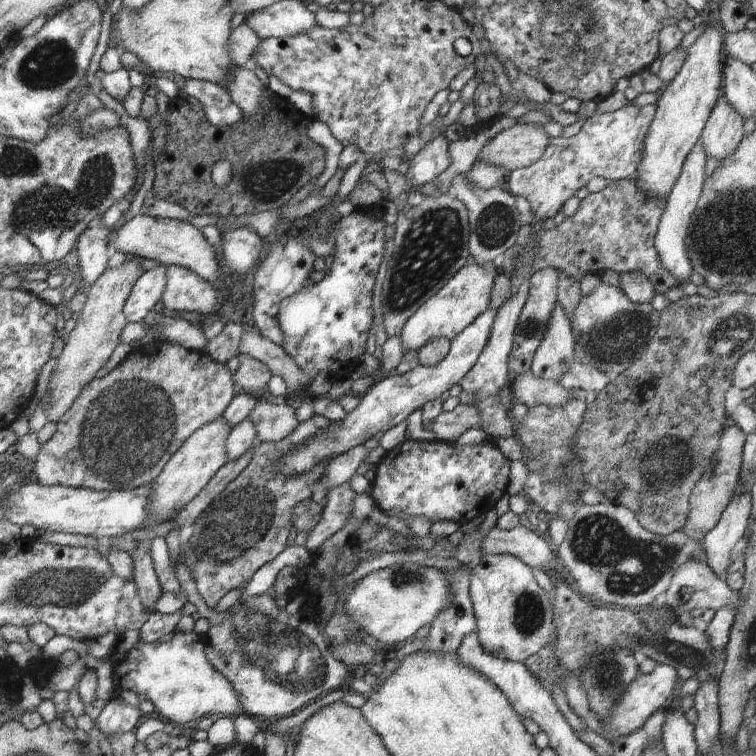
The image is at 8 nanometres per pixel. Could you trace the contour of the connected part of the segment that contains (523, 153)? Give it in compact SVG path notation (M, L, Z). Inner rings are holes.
M516 123L493 136L478 159L498 165L509 173L540 160L549 141L550 137L541 125Z

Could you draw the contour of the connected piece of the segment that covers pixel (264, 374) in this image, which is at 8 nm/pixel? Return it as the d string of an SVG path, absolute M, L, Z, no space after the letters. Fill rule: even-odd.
M244 353L238 354L239 368L233 375L233 381L238 384L244 392L256 392L267 386L273 374L270 369L259 360Z

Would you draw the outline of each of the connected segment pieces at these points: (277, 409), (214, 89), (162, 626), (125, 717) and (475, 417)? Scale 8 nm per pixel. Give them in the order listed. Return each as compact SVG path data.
M274 399L260 401L247 418L255 426L257 440L263 443L277 443L300 424L293 407Z
M184 79L183 92L200 102L207 119L213 125L237 124L244 115L226 89L220 85L200 79Z
M187 602L180 610L169 615L152 612L150 618L141 626L139 630L139 640L145 643L151 643L160 640L162 636L171 633L176 628L180 618L187 614L194 614L197 608Z
M111 698L102 709L100 716L96 719L96 728L105 734L106 737L123 735L130 732L138 719L142 717L142 711L127 702L120 702L118 699Z
M459 403L452 411L442 411L426 426L431 437L454 442L464 431L481 428L481 416L476 405Z

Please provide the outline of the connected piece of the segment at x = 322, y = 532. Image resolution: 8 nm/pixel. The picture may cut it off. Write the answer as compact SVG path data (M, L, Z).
M346 481L340 486L328 491L323 502L323 515L320 522L309 530L306 547L310 552L316 552L332 532L340 530L345 524L350 512L353 510L353 500L356 493Z

